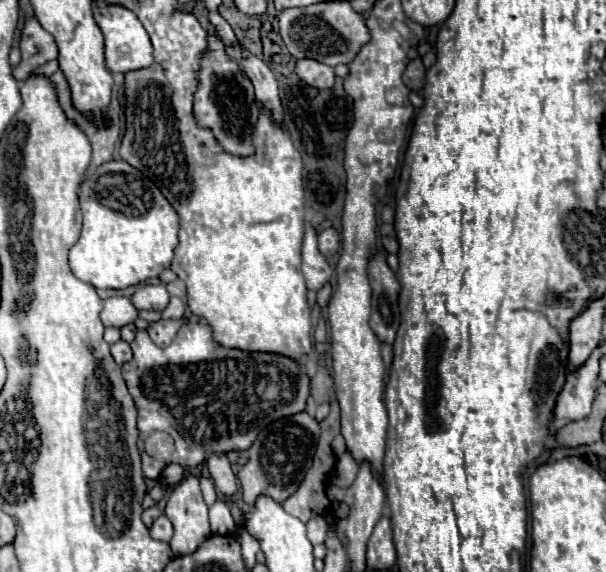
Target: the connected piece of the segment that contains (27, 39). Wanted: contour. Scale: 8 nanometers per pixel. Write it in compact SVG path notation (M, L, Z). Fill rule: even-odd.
M34 17L28 19L22 29L20 51L22 61L18 67L24 71L24 77L28 77L34 69L42 67L44 63L58 59L58 47L54 37L48 31L44 31Z

